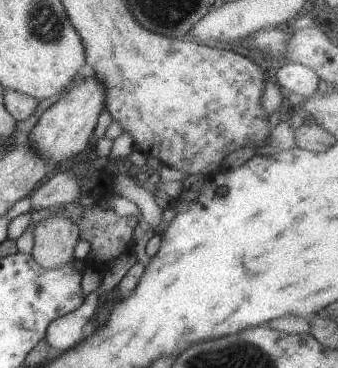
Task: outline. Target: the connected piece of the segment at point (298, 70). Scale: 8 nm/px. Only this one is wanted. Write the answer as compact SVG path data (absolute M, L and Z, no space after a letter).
M289 63L272 71L270 75L283 92L295 92L307 98L318 90L319 74L305 65Z

